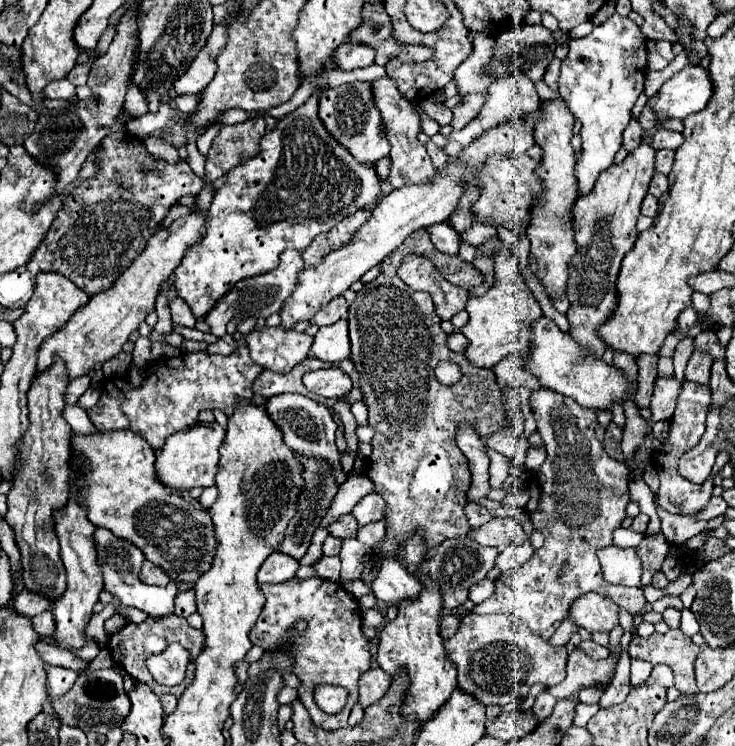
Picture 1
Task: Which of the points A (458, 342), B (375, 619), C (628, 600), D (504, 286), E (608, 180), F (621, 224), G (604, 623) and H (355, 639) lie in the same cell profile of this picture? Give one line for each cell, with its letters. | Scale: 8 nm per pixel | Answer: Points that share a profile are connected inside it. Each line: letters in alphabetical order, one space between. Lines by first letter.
A
B
C
D
E F
G
H

